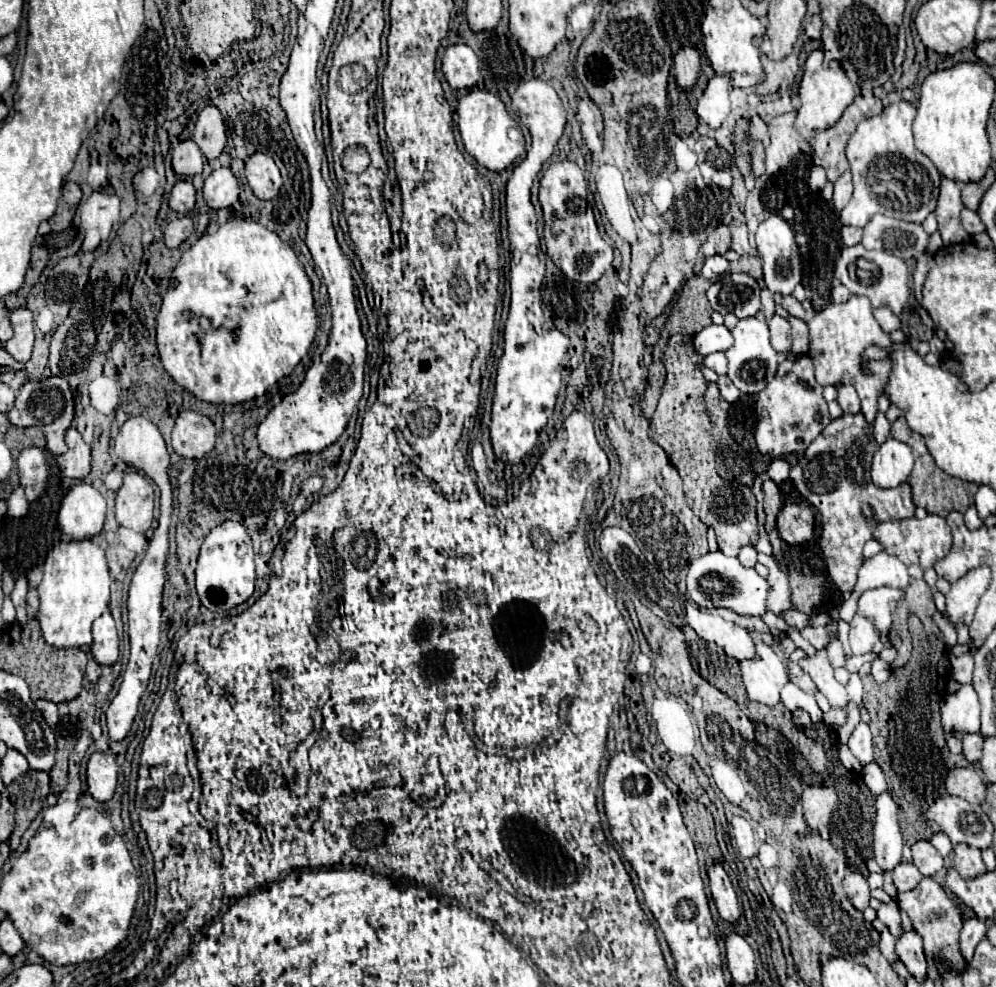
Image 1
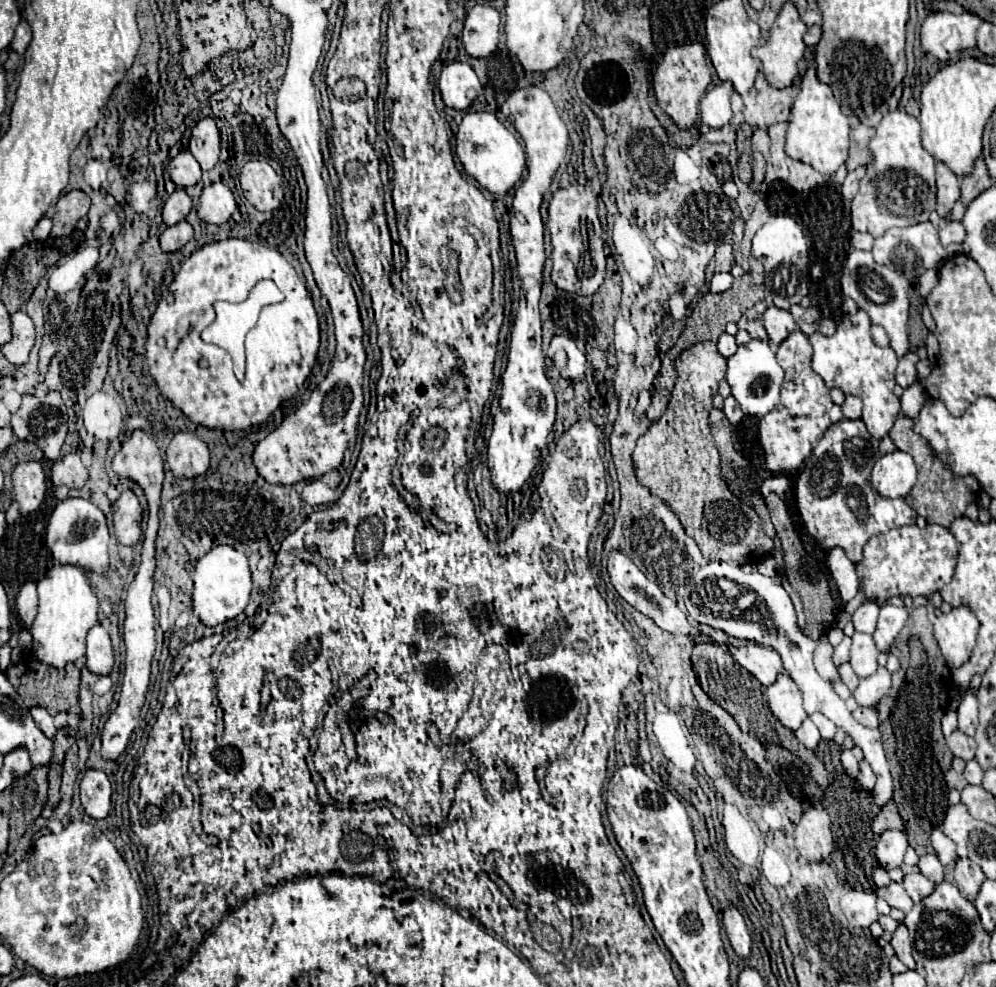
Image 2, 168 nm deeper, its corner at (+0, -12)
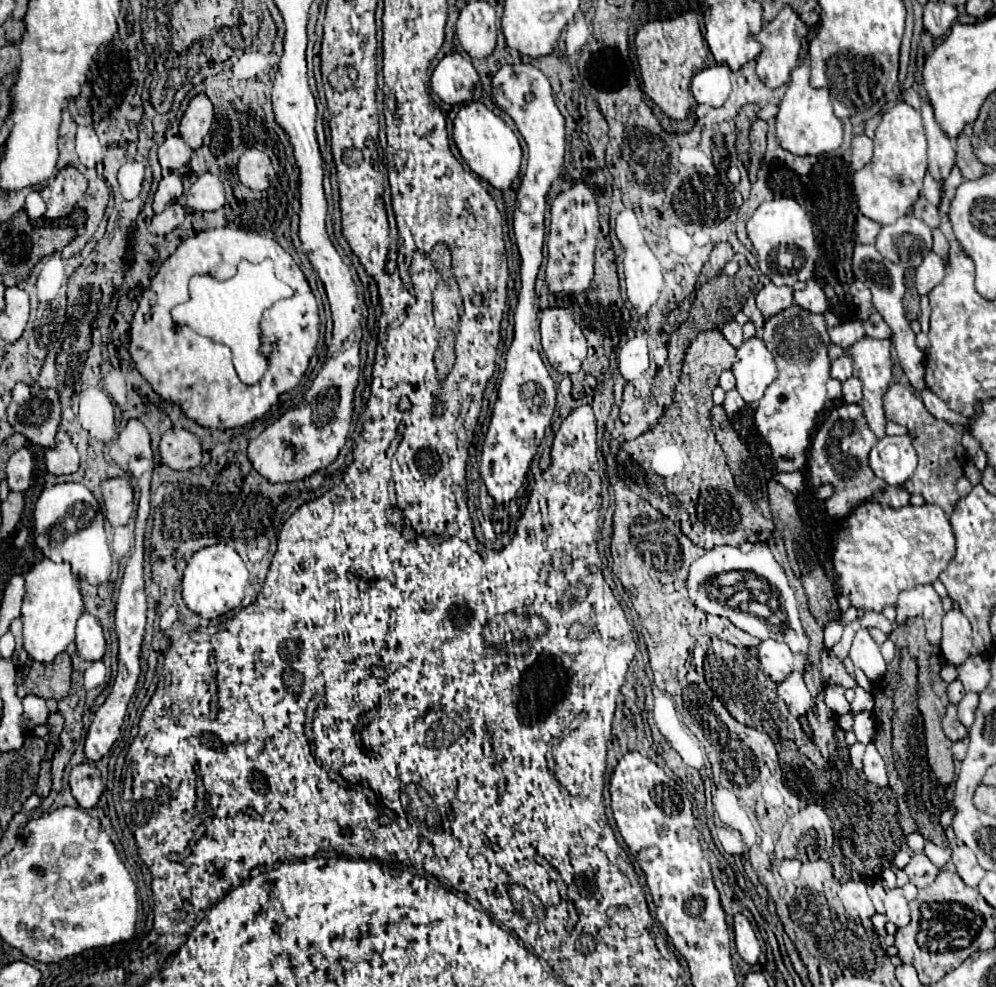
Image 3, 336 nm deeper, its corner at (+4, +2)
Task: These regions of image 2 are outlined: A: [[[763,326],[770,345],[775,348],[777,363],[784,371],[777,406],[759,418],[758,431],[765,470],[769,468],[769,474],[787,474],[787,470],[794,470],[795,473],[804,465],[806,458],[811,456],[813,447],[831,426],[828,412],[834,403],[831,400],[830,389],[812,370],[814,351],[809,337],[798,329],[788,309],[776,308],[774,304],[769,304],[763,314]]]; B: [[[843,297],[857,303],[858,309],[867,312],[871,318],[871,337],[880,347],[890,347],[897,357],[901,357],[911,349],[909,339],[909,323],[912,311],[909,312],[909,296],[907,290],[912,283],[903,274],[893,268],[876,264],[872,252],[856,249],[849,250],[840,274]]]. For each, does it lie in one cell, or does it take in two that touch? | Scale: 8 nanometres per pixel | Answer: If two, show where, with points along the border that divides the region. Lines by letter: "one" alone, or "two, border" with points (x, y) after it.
A: two, border (797, 329), (786, 338), (775, 348)
B: two, border (872, 324), (877, 323), (882, 327), (889, 338), (890, 346)

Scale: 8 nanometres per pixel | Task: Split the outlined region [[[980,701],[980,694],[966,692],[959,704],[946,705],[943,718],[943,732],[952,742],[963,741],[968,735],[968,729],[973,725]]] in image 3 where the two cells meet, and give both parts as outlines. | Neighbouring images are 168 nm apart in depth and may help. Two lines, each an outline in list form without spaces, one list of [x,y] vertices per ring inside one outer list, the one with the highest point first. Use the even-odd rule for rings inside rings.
[[[966,692],[957,704],[958,719],[965,728],[970,729],[975,720],[975,714],[980,701],[980,694],[975,692]]]
[[[947,703],[946,713],[943,718],[943,732],[952,742],[963,741],[968,735],[968,729],[958,719],[958,708],[956,704]]]

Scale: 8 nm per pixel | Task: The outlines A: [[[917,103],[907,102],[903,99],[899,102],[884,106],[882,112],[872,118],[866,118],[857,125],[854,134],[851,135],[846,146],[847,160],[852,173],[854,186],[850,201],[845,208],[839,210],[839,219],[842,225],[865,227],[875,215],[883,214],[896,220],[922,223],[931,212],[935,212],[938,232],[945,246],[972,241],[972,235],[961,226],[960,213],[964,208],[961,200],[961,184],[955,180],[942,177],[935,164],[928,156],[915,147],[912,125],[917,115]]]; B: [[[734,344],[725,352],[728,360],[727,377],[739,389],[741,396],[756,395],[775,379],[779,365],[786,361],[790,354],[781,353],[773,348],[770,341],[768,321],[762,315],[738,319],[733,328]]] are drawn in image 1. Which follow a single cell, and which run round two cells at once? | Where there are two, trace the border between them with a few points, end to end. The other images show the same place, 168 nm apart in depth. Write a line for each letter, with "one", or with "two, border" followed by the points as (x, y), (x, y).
A: two, border (941, 176), (938, 193), (934, 210)
B: one

